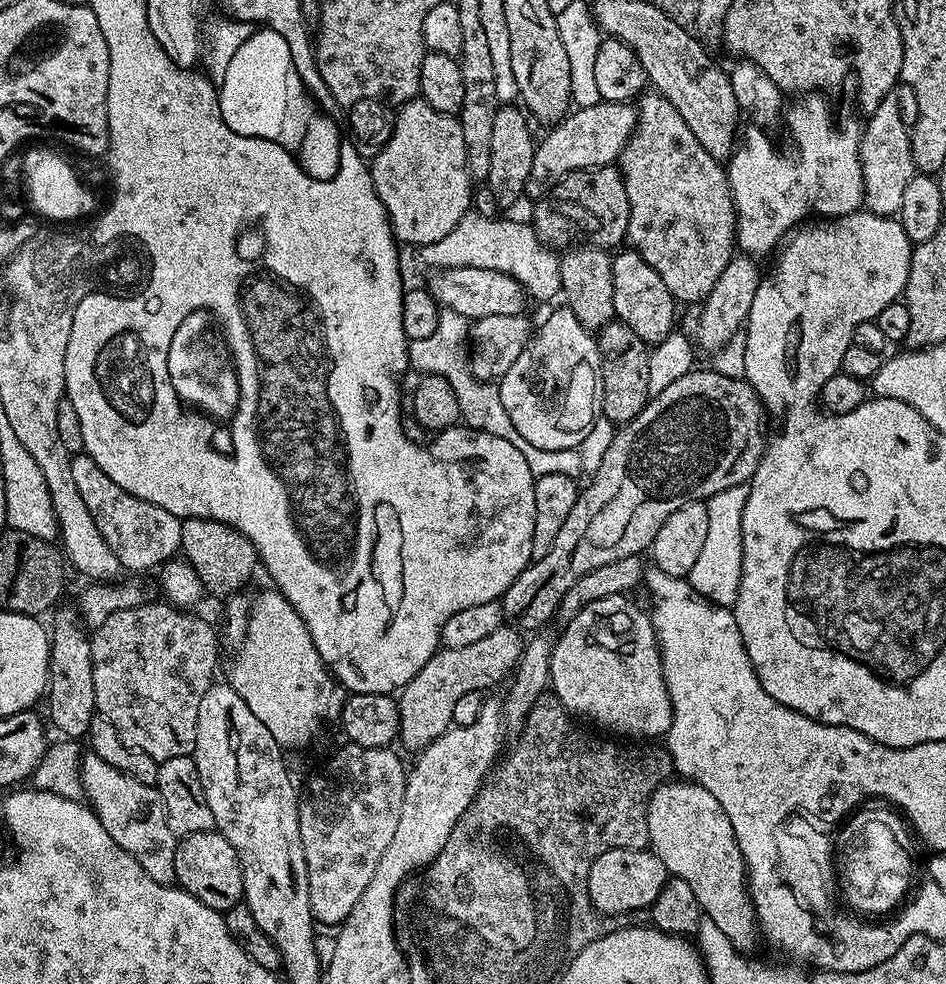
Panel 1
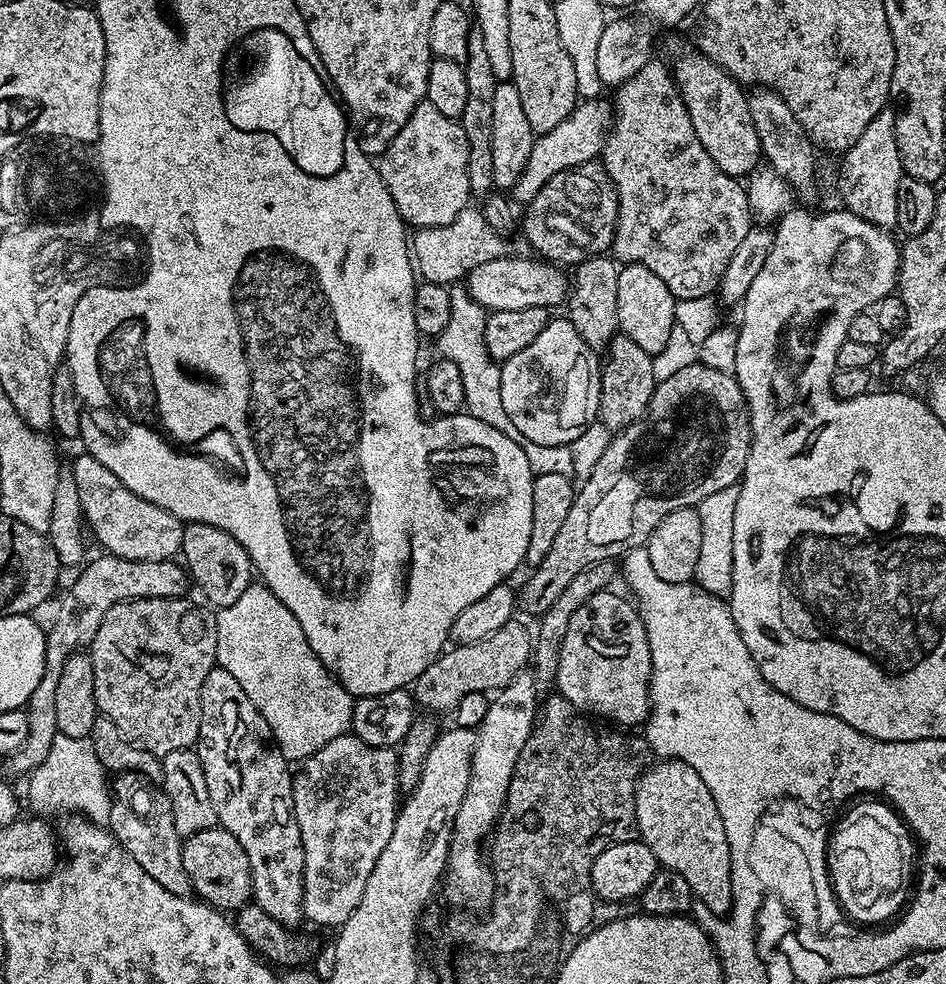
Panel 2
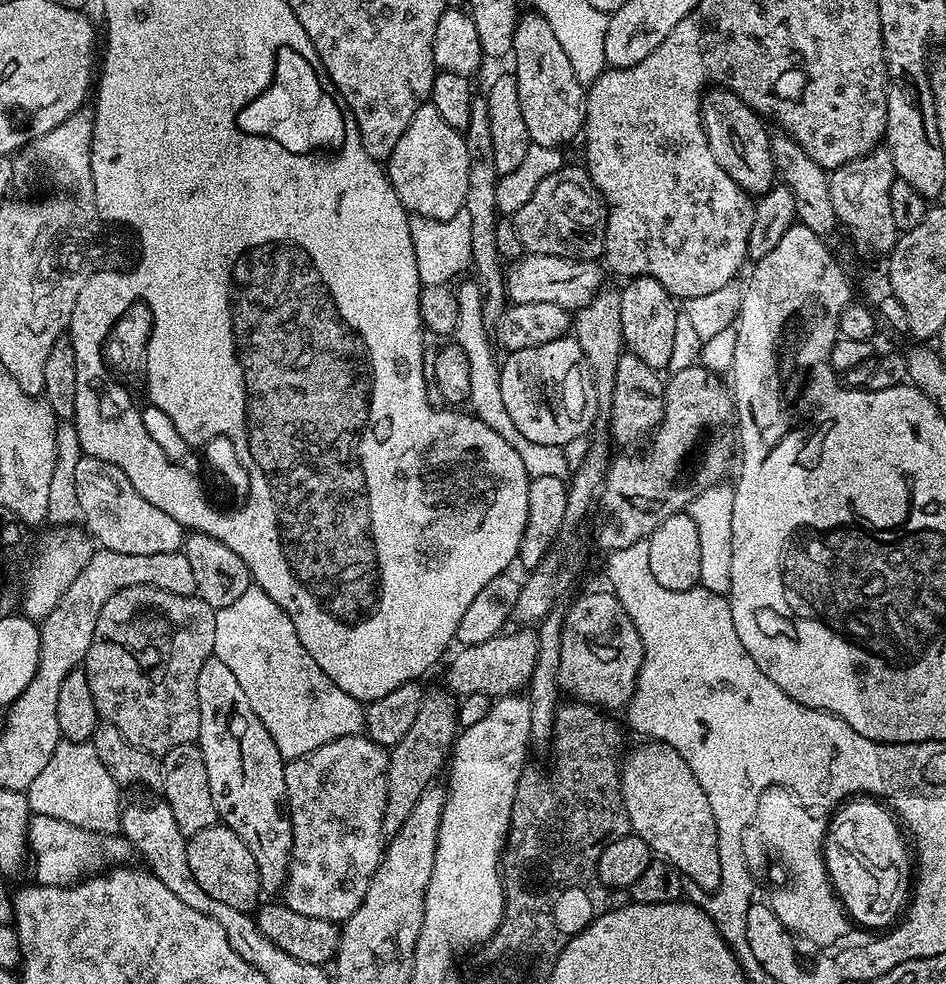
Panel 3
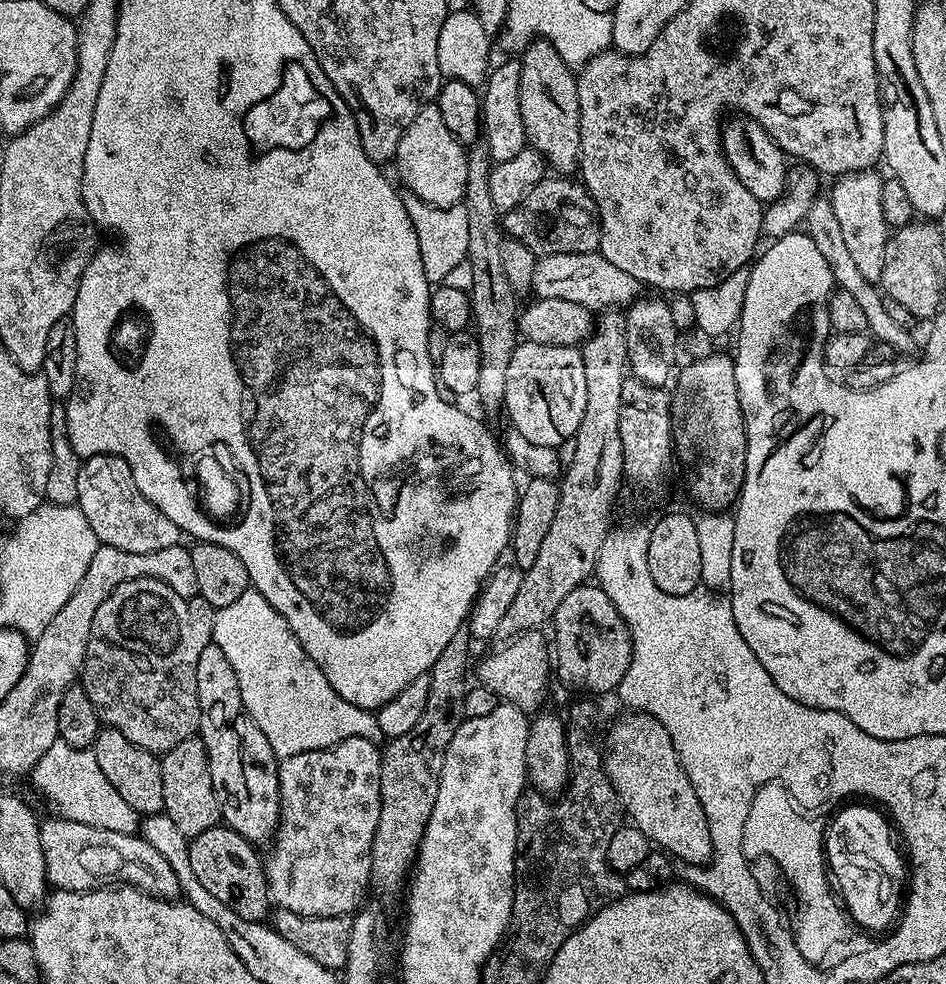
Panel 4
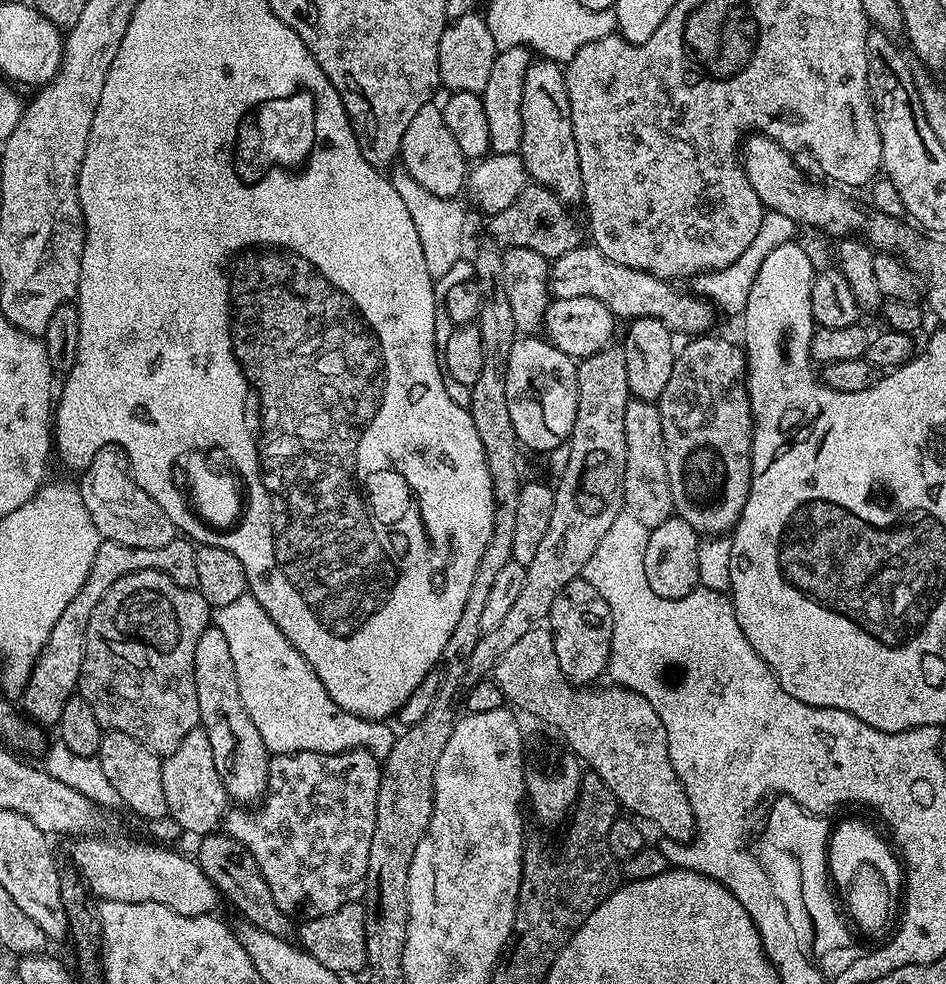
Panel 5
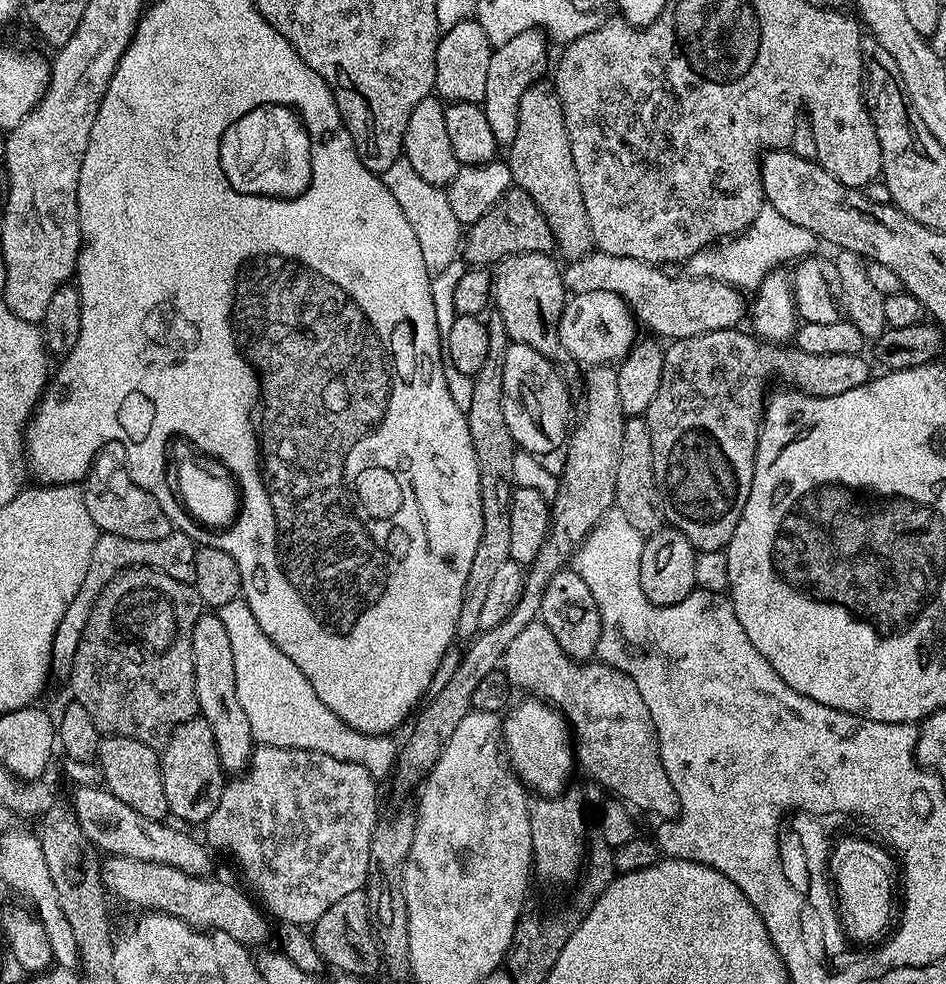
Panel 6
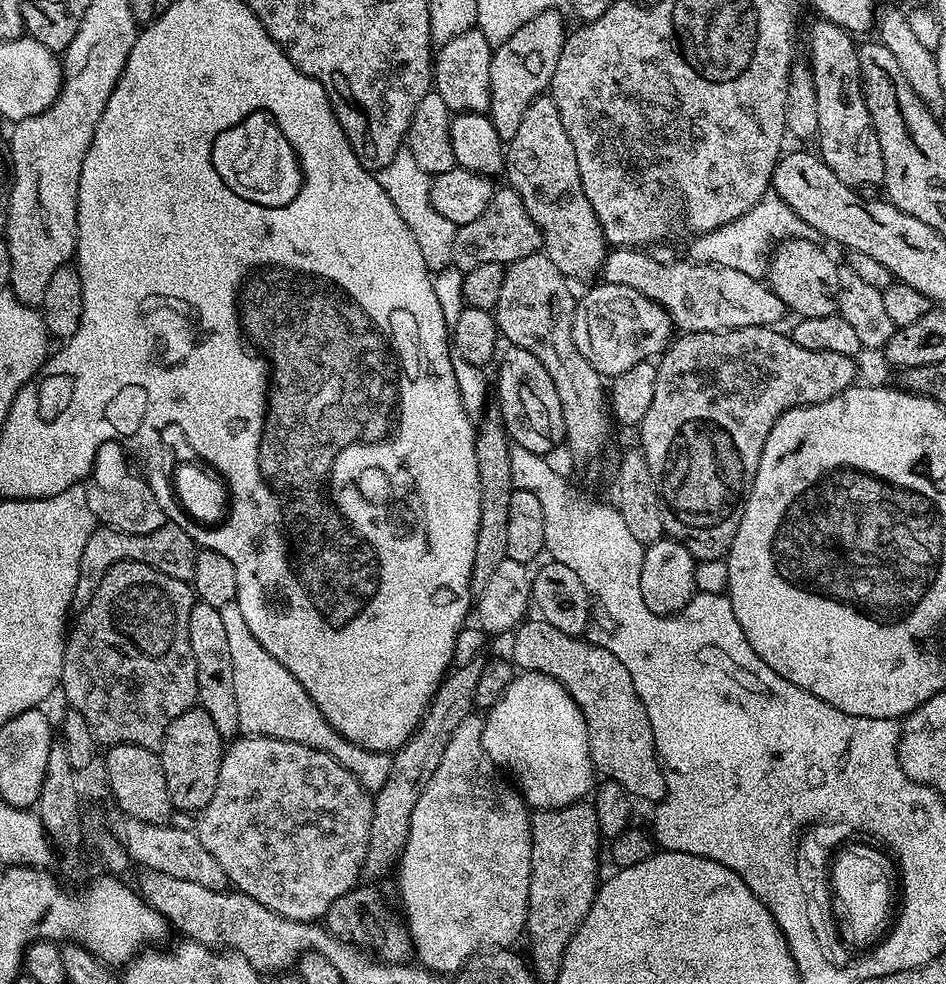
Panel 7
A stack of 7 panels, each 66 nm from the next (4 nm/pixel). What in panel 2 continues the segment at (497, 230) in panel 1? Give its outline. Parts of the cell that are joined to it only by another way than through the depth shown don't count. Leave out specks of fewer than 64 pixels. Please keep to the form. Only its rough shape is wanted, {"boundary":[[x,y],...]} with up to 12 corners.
{"boundary":[[481,209],[410,236],[417,273],[451,286],[505,255]]}

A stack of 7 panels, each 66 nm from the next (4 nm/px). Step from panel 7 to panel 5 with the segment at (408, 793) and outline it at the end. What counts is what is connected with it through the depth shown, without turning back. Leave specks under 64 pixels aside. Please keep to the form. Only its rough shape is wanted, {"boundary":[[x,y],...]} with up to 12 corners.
{"boundary":[[623,347],[576,365],[578,414],[526,582],[468,663],[547,621],[624,506]]}

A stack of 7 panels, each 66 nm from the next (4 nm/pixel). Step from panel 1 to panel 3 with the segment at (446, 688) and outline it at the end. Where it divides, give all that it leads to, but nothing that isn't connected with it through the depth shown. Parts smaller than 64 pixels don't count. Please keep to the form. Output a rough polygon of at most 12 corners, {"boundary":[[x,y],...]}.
{"boundary":[[520,626],[461,647],[447,691],[499,698],[527,689],[538,646]]}

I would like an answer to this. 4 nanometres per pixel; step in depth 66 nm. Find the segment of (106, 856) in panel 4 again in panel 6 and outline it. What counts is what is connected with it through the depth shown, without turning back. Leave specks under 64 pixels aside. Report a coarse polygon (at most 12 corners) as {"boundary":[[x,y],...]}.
{"boundary":[[109,855],[105,893],[245,946],[270,936],[244,894],[211,875]]}

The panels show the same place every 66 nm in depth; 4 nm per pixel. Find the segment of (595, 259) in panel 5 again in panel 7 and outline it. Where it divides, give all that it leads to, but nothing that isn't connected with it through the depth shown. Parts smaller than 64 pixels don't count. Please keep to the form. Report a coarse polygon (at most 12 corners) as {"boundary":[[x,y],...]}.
{"boundary":[[612,248],[603,283],[661,304],[681,333],[776,326],[763,279]]}

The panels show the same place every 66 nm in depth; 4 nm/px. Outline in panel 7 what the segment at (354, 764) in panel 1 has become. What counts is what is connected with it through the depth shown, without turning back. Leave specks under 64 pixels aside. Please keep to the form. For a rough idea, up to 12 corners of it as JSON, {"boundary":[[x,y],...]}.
{"boundary":[[244,734],[194,831],[235,891],[316,922],[361,883],[373,797]]}

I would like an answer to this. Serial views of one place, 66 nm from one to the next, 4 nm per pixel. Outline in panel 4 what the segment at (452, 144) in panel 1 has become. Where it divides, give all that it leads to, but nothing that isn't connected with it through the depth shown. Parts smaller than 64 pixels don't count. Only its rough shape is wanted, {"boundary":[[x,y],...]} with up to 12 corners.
{"boundary":[[436,103],[398,142],[399,183],[435,208],[463,201],[468,153]]}

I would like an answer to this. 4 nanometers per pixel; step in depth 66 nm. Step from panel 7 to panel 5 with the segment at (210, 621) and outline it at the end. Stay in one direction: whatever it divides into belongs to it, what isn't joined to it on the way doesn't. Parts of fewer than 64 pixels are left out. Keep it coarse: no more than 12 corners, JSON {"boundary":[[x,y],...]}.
{"boundary":[[215,626],[194,649],[199,727],[229,801],[268,790],[270,753]]}

